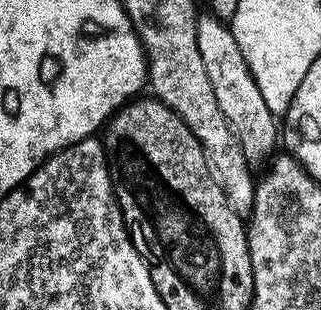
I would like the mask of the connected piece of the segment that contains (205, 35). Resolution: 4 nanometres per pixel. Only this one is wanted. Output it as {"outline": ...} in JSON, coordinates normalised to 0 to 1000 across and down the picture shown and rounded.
{"outline":[[[629,55],[617,68],[617,142],[623,177],[636,184],[636,223],[648,223],[648,261],[660,261],[660,287],[673,300],[673,339],[685,339],[685,365],[698,365],[698,377],[713,390],[766,523],[801,532],[801,526],[822,523],[829,510],[838,516],[857,497],[854,471],[869,471],[872,410],[869,400],[854,400],[863,397],[860,374],[835,352],[835,339],[822,339],[822,313],[810,313],[810,287],[798,287],[798,261],[735,145],[729,103],[717,97],[713,84],[664,55]]]}

